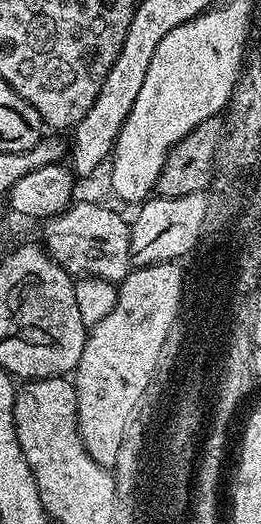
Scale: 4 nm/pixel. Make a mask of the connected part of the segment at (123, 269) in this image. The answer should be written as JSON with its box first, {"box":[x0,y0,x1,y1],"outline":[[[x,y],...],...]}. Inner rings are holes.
{"box":[42,201,132,285],"outline":[[[94,201],[72,202],[66,211],[60,215],[54,215],[52,219],[42,224],[43,240],[42,246],[57,265],[61,265],[73,277],[86,277],[88,279],[104,279],[116,285],[127,278],[128,271],[132,270],[131,261],[131,228],[128,220],[122,219],[111,205],[104,205]]]}

